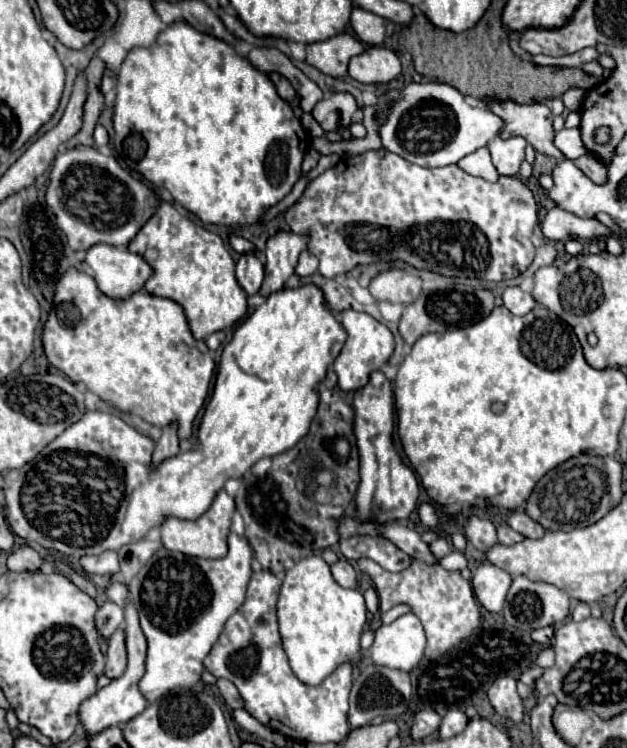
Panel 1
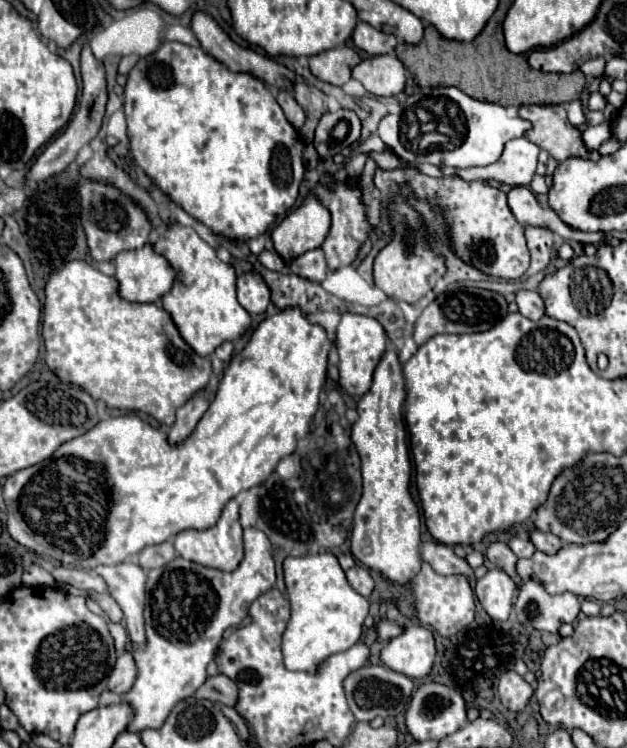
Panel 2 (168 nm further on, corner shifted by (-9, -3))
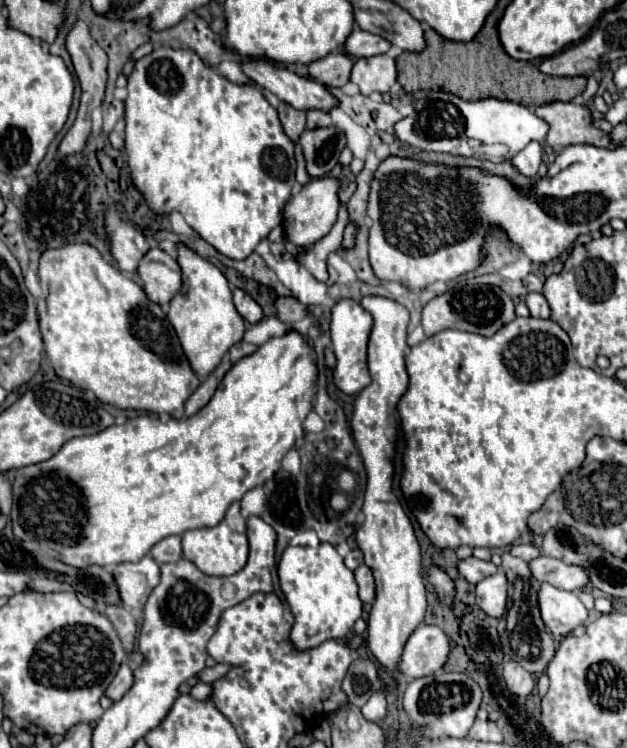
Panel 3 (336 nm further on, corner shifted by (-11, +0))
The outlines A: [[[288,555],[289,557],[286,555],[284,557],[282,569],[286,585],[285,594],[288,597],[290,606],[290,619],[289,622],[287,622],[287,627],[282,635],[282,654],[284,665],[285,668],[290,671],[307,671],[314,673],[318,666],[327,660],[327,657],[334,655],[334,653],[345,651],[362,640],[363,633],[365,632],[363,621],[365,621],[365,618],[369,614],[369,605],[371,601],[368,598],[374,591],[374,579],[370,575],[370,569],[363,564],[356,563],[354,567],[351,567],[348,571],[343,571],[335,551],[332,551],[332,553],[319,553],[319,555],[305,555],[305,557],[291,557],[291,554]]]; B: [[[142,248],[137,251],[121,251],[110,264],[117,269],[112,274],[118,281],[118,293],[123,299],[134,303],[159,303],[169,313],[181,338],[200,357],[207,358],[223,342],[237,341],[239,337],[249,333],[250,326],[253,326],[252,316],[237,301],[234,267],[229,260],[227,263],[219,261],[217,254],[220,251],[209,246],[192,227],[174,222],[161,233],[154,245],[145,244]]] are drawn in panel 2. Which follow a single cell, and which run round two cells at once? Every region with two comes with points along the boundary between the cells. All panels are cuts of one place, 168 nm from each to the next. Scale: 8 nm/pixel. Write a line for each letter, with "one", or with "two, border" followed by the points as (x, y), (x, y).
A: two, border (346, 571), (346, 580), (362, 596), (367, 598)
B: two, border (152, 245), (175, 271), (173, 285), (159, 299), (159, 302)

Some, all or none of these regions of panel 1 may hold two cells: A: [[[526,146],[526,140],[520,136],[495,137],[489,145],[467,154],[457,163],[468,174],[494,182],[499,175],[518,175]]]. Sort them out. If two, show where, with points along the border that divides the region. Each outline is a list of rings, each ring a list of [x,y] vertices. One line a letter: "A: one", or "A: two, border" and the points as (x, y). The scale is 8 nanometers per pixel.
A: two, border (487, 146), (490, 161), (498, 175)

